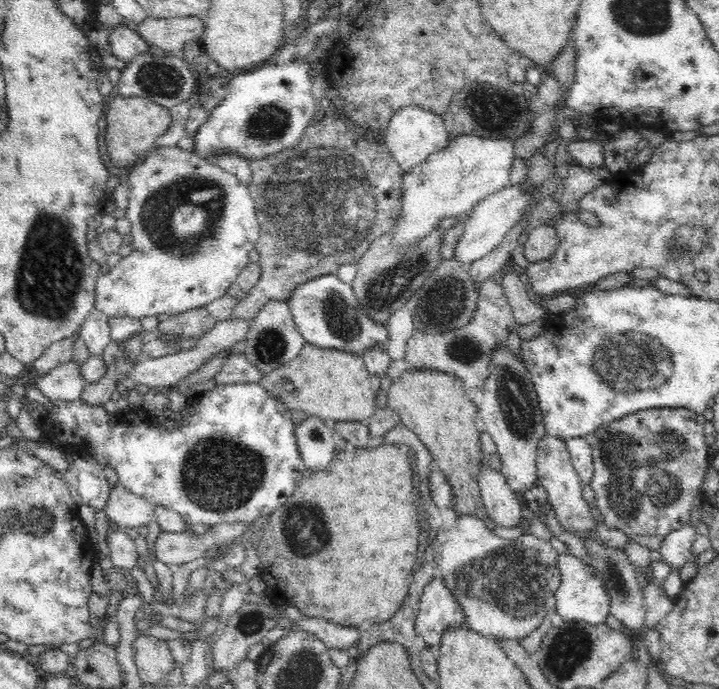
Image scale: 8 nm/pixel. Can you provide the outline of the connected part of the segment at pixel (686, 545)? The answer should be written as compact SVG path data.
M684 526L665 535L661 544L661 558L671 569L681 569L691 559L696 527Z

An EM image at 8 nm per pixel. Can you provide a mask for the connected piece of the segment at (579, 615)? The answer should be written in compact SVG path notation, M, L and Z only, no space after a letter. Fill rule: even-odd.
M560 554L555 565L561 570L561 583L555 592L556 614L564 621L581 621L592 625L605 623L610 614L610 596L604 583L595 575L595 570L570 554Z

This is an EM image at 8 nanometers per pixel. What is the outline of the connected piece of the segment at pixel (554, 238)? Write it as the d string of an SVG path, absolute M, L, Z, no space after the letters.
M554 223L542 225L528 231L528 239L524 245L524 256L528 262L548 260L559 245L559 238Z

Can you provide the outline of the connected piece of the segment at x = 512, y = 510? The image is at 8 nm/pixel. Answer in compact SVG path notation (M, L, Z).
M489 463L483 464L479 475L479 488L487 514L496 525L506 528L525 527L527 522L522 518L522 506L517 493L510 489L501 471L492 469Z

